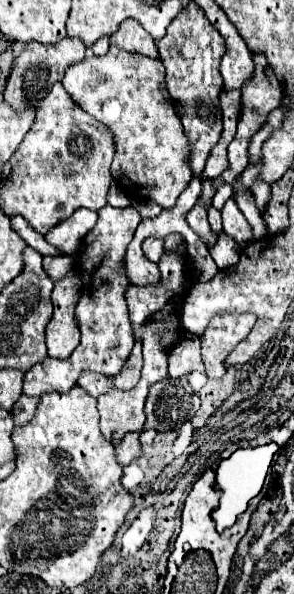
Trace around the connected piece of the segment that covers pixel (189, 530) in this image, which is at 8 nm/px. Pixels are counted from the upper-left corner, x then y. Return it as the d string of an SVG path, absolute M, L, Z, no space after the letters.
M208 469L192 487L190 495L186 497L184 511L182 511L182 531L176 539L176 549L172 551L170 565L182 563L186 557L186 543L192 551L214 549L214 539L220 535L216 531L216 523L210 517L210 507L216 505L216 473Z

